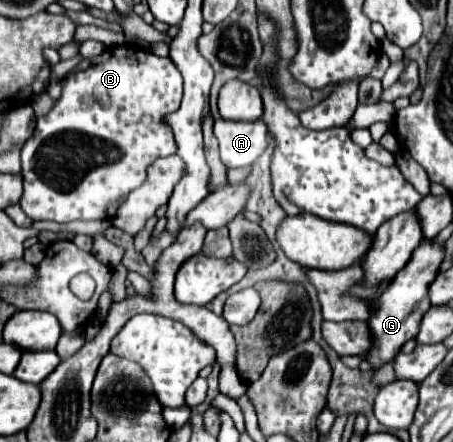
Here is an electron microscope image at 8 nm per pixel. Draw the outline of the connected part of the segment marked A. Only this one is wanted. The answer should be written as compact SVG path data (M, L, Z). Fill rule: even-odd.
M216 120L214 134L220 142L220 158L228 168L252 166L268 146L268 128L262 120Z

